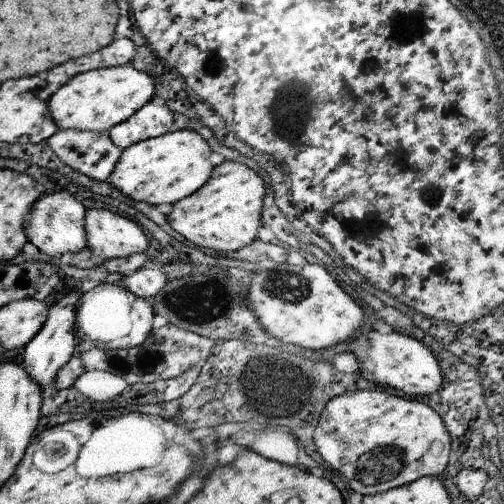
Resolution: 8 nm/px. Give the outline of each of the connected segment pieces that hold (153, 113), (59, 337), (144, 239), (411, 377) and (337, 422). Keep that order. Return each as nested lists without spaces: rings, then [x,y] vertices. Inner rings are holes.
[[[150,101],[126,122],[116,125],[106,133],[122,150],[146,139],[162,136],[174,130],[173,112],[168,105],[156,105]]]
[[[70,292],[70,294],[66,294],[60,302],[56,302],[56,304],[51,306],[51,312],[46,324],[40,329],[40,332],[28,342],[28,346],[24,349],[22,357],[19,358],[20,364],[23,365],[27,373],[31,375],[40,386],[53,384],[57,374],[59,374],[63,366],[70,361],[70,356],[72,356],[74,350],[78,348],[76,346],[76,340],[74,340],[78,332],[76,320],[74,320],[74,314],[78,314],[76,310],[78,298],[80,298],[78,292]]]
[[[94,208],[86,214],[87,248],[104,261],[147,253],[148,236],[135,220]]]
[[[374,330],[365,333],[351,343],[350,352],[358,357],[360,363],[358,374],[377,387],[384,384],[408,396],[428,396],[442,388],[444,382],[442,370],[434,354],[422,342],[404,336],[398,331],[390,334],[380,334]]]
[[[375,387],[336,398],[324,410],[314,442],[322,460],[348,478],[348,486],[358,496],[410,485],[425,476],[440,476],[450,454],[450,436],[442,418],[430,406],[379,392]]]

